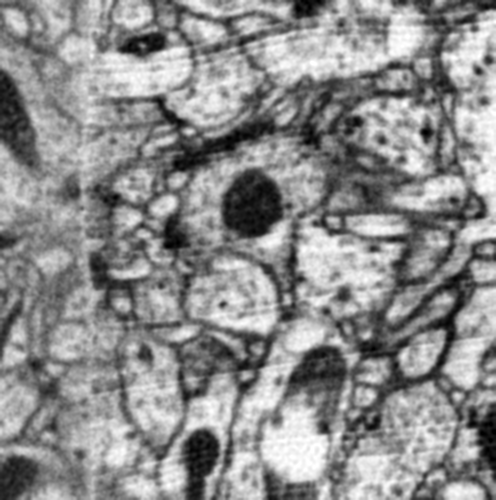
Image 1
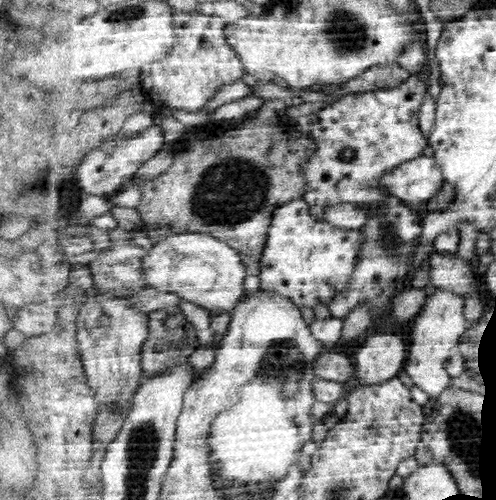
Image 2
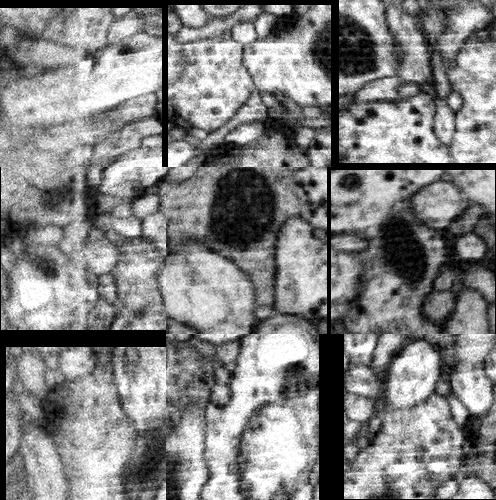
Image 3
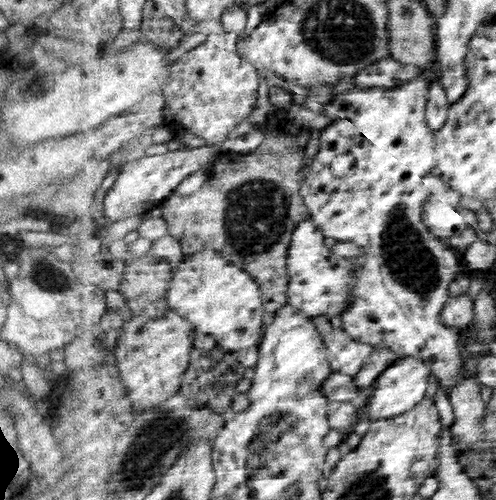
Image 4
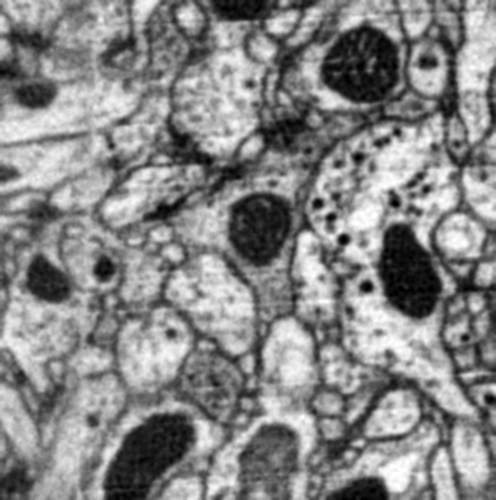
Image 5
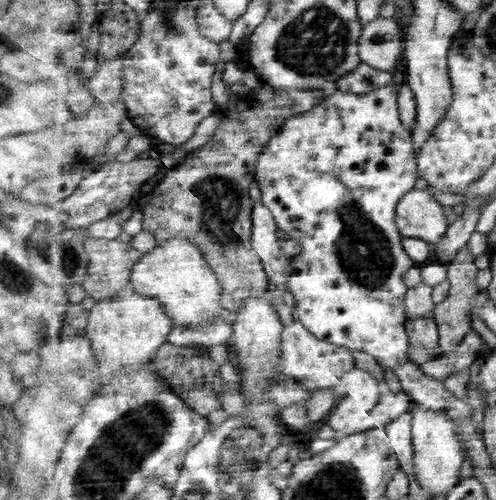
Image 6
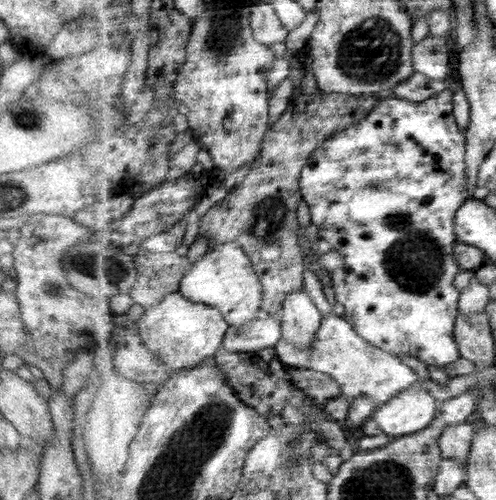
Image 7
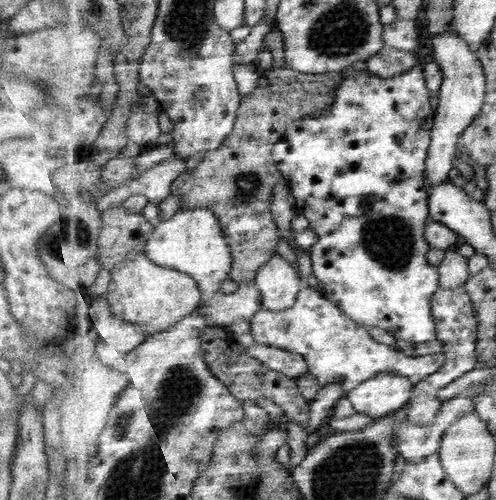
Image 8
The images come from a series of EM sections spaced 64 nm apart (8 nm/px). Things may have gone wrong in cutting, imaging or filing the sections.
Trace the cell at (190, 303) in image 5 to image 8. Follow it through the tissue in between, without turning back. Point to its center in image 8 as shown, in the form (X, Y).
(193, 242)

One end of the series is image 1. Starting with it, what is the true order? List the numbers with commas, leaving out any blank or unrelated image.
1, 2, 3, 4, 5, 6, 7, 8

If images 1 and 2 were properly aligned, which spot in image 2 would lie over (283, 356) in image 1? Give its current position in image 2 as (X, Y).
(245, 340)

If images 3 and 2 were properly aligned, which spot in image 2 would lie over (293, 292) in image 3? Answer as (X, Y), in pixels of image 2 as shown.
(279, 268)

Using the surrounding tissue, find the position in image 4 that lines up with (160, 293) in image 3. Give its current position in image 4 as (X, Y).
(173, 312)

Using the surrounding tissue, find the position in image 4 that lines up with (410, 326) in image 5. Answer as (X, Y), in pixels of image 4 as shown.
(413, 304)

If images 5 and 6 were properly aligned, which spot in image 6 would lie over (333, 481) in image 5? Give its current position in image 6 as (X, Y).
(305, 472)

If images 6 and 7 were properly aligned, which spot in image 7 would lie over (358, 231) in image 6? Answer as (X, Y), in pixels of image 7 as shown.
(411, 239)

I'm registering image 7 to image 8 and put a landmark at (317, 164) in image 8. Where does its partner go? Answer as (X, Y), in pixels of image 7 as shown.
(338, 186)

